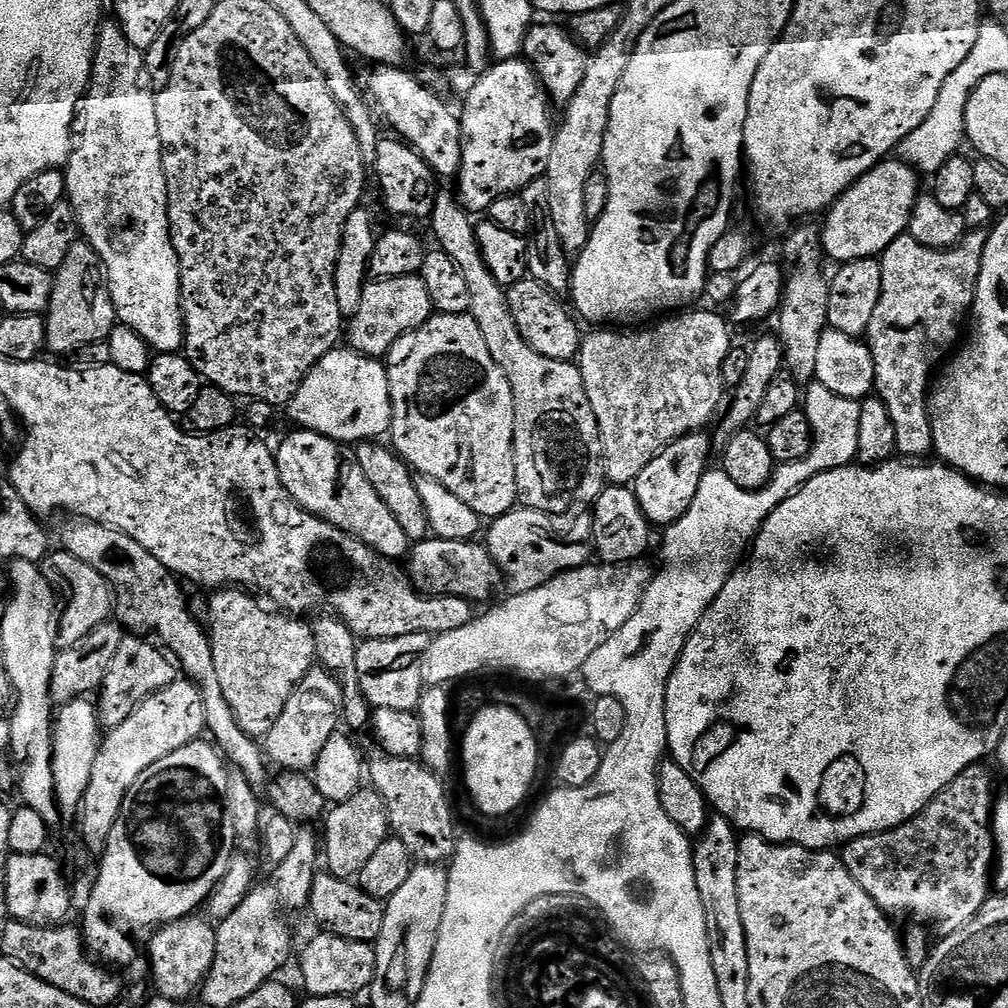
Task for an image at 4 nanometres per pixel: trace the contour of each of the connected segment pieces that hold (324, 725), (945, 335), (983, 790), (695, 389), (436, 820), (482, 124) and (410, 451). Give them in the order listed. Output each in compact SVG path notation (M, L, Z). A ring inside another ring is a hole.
M316 688L303 692L296 691L286 702L282 714L274 721L267 734L266 748L273 761L276 759L278 763L284 764L280 766L307 773L315 769L316 759L322 753L322 748L337 731L338 708L332 705L332 696L328 692L319 692Z
M972 230L955 248L927 248L905 234L890 242L888 249L879 257L882 266L882 294L878 310L874 310L874 318L870 318L866 343L874 358L874 392L890 410L896 434L896 451L901 457L924 458L927 452L933 451L932 413L928 407L930 385L933 383L934 373L957 347L961 339L960 323L969 319L972 305L976 303L976 283L982 270L987 241L987 231Z
M983 763L979 764L972 764L970 765L966 770L962 770L962 774L958 774L958 778L954 778L954 782L950 782L943 788L941 792L937 796L933 798L929 802L927 806L925 806L918 815L916 815L912 820L906 821L905 824L899 824L897 828L892 829L890 832L876 832L872 836L859 836L858 838L854 838L853 840L848 841L847 844L843 845L842 848L842 859L844 861L844 865L848 867L850 870L850 874L853 876L853 878L858 882L858 886L862 886L862 890L866 890L866 894L870 894L870 898L872 901L874 901L875 904L881 908L885 914L893 914L892 912L897 912L900 916L912 916L916 915L921 925L929 926L928 924L933 924L934 927L937 928L938 931L940 931L939 935L941 937L949 936L950 934L954 934L958 930L962 930L962 926L966 926L970 921L972 921L977 914L980 913L982 910L982 906L987 903L990 900L990 894L988 894L988 891L991 893L994 888L994 861L996 859L996 837L994 835L994 805L996 802L996 797L998 795L998 789L995 788L994 785L992 785L992 772L988 768L984 768L985 765Z
M692 310L669 315L672 316L669 320L661 319L656 322L661 324L653 328L592 330L589 336L587 333L581 339L578 367L586 386L586 398L590 398L594 418L600 427L606 476L613 485L631 485L638 474L646 470L648 463L666 450L666 446L692 432L707 429L707 424L717 419L725 403L722 366L728 352L734 347L732 336L728 333L729 321L725 317L724 321L716 312L688 311Z
M387 754L381 757L381 760L369 763L366 772L370 778L372 775L371 785L387 803L390 828L395 837L403 841L417 861L425 864L451 861L456 854L458 831L456 832L456 820L452 817L452 804L448 801L448 788L440 781L443 779L419 759Z
M517 58L515 60L501 60L493 63L488 71L481 73L475 77L472 89L466 93L464 104L464 112L459 113L460 117L460 141L464 143L462 146L462 162L460 163L460 174L458 183L460 183L460 192L458 191L458 199L469 213L480 214L487 213L488 207L494 202L498 202L498 198L503 196L511 196L513 194L523 193L523 188L528 188L536 179L543 177L548 170L548 163L550 162L550 150L552 149L552 138L554 135L554 123L552 124L552 112L548 92L544 88L544 83L541 82L536 71L532 68L531 64L525 62L523 59Z
M433 314L414 332L407 332L387 354L388 388L392 391L391 447L421 477L437 480L481 518L505 516L517 507L514 462L514 394L506 374L494 362L478 322L471 314Z

